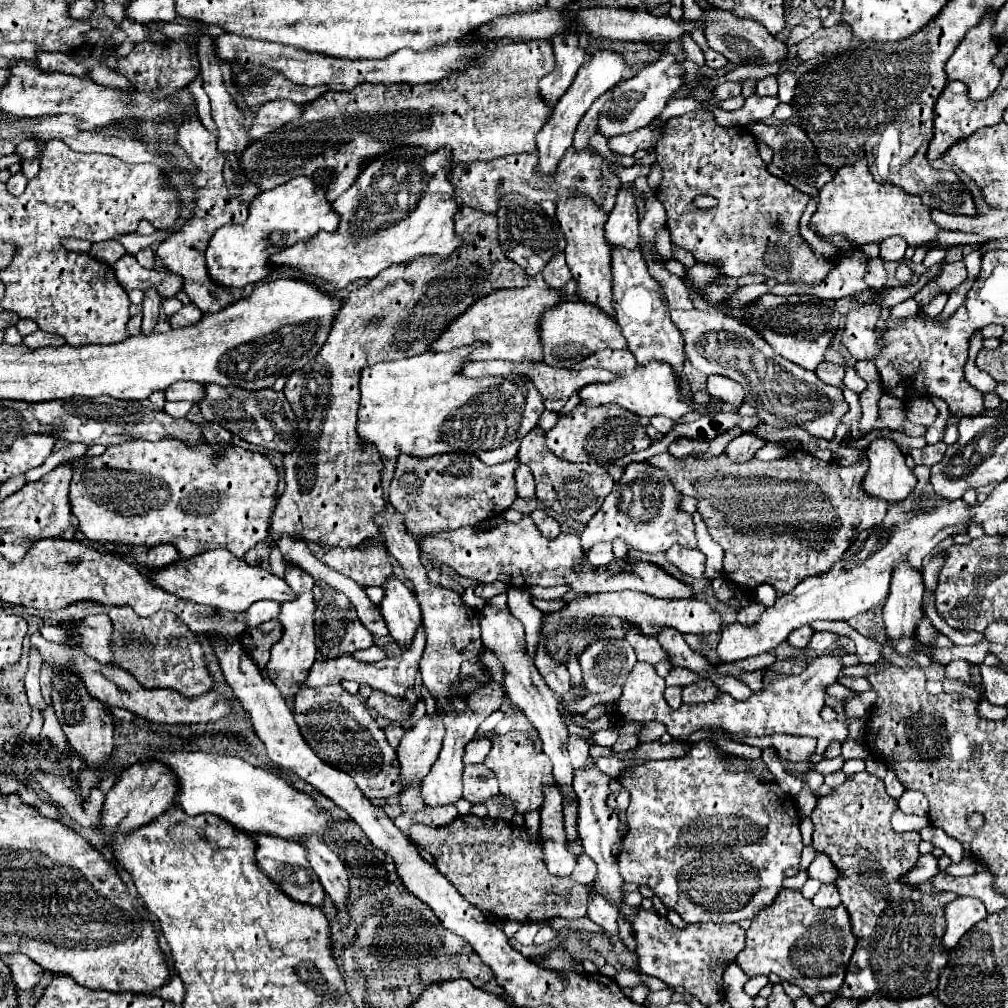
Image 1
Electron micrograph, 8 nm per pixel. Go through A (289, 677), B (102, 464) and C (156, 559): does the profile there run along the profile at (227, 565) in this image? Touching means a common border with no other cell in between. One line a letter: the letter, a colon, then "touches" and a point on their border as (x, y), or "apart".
A: touches (291, 589)
B: touches (214, 549)
C: touches (165, 566)

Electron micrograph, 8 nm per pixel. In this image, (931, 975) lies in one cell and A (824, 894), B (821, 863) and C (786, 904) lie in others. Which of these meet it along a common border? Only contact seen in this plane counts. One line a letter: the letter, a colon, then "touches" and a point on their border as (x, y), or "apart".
A: touches (838, 893)
B: touches (831, 863)
C: touches (854, 947)

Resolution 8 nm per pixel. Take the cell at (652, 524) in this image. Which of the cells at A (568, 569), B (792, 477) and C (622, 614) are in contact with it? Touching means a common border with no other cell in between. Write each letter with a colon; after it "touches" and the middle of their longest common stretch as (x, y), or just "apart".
A: touches (580, 543)
B: touches (672, 483)
C: apart

